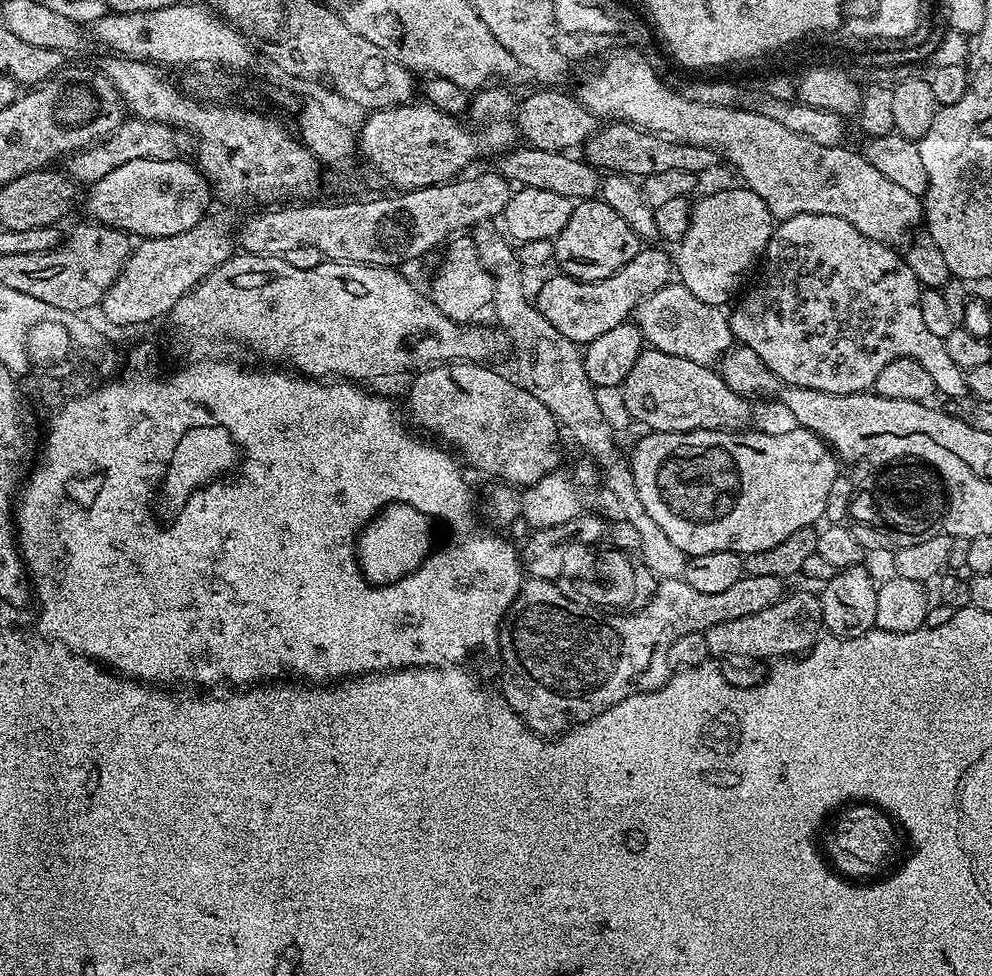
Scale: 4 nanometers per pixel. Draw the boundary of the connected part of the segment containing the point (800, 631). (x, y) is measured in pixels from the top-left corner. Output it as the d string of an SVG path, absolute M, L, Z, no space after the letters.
M789 591L774 606L766 606L766 610L758 610L758 614L746 614L744 618L734 618L730 622L718 622L718 626L710 626L704 631L709 657L745 656L748 660L772 660L777 658L796 658L816 645L825 631L822 618L820 596L812 592Z

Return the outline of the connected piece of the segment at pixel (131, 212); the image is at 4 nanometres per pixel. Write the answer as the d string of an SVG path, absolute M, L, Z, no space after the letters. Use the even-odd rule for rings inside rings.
M139 160L126 162L126 166L118 166L118 170L110 170L106 178L91 185L87 189L88 197L83 197L82 208L89 212L91 219L97 224L105 224L128 233L133 238L147 238L149 236L169 236L182 234L190 230L199 220L209 215L208 203L213 203L212 189L208 187L208 180L201 174L195 163L175 160Z

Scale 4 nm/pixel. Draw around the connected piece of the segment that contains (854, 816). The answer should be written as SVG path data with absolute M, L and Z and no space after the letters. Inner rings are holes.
M864 796L828 804L828 812L816 820L816 828L812 828L808 840L812 840L812 848L816 848L824 872L828 872L832 880L840 880L844 892L872 892L872 888L896 880L896 876L912 864L912 856L916 856L916 840L912 840L908 824L904 824L892 808L884 808L880 800L864 800Z

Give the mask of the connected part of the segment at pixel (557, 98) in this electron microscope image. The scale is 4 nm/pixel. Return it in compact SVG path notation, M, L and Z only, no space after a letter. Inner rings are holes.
M552 86L545 87L544 92L532 92L525 100L517 103L514 113L516 131L525 145L546 150L547 152L568 152L579 149L589 136L595 134L598 118L588 112L571 91L555 92Z

